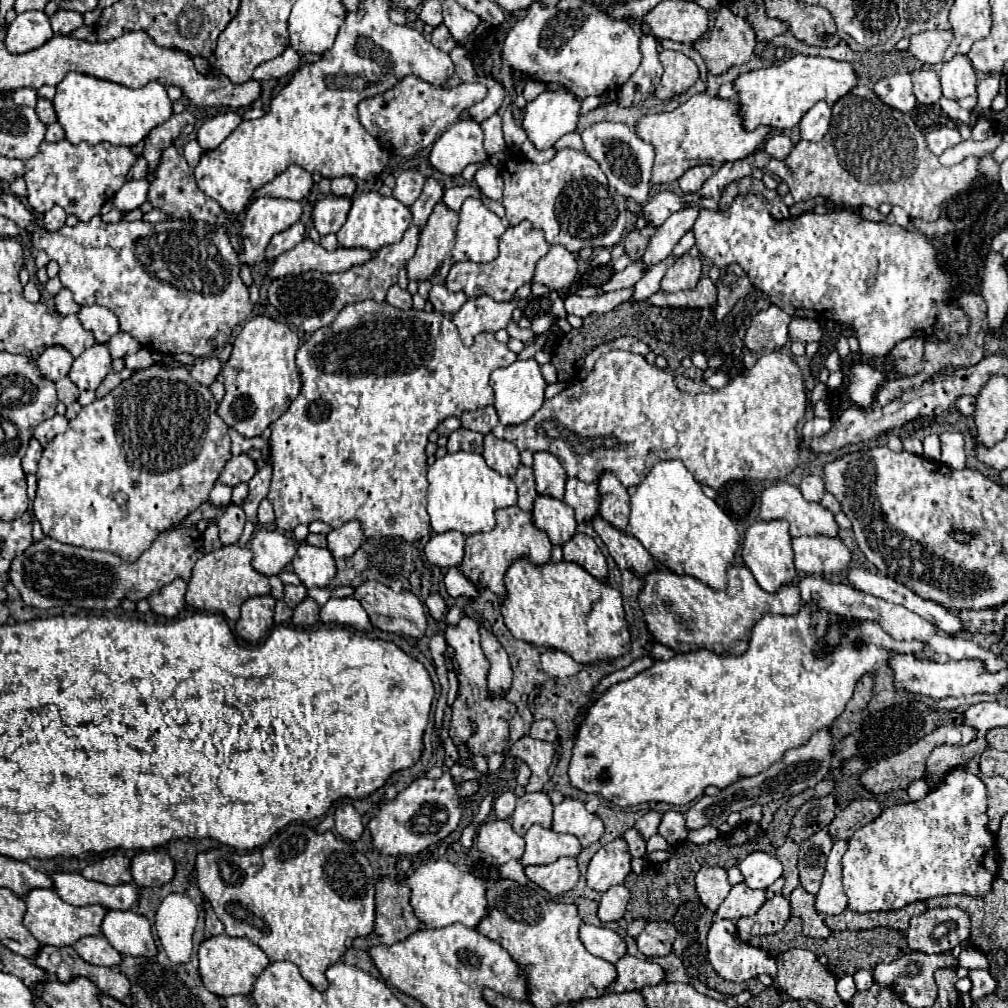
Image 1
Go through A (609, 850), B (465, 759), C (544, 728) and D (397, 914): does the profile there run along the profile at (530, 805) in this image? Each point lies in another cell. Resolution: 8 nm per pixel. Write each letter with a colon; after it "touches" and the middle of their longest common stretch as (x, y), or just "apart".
A: apart
B: apart
C: apart
D: apart

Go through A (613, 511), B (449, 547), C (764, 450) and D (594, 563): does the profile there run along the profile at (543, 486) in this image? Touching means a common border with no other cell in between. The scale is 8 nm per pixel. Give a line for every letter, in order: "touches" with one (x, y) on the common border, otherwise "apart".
A: apart
B: apart
C: touches (545, 450)
D: apart

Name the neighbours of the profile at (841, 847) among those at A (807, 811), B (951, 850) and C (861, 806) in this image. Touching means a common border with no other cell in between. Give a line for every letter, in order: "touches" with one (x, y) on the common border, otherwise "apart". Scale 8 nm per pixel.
A: apart
B: touches (842, 874)
C: touches (841, 839)

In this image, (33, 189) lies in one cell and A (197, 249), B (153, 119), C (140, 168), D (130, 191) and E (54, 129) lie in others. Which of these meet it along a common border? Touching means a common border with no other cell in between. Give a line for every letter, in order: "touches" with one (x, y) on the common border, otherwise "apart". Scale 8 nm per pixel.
A: touches (89, 219)
B: touches (97, 143)
C: touches (130, 169)
D: touches (119, 189)
E: touches (54, 141)

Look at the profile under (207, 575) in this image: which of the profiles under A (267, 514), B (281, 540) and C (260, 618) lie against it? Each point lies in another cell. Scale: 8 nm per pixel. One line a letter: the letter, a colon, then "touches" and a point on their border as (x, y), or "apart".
A: apart
B: touches (252, 564)
C: touches (247, 599)

